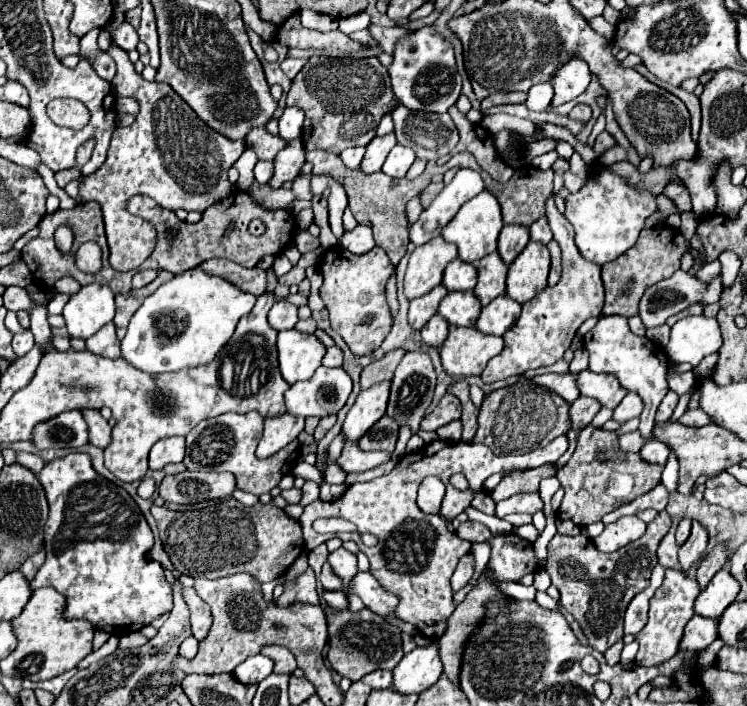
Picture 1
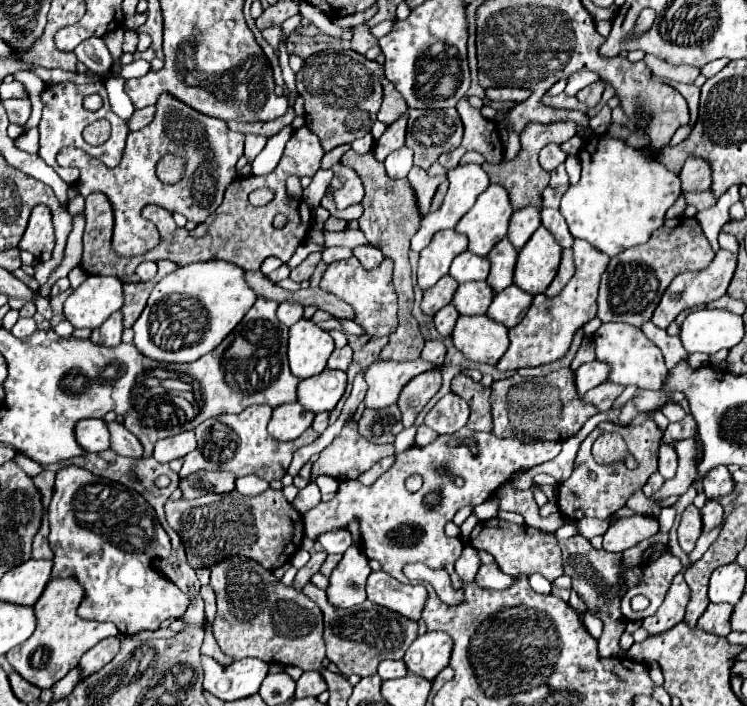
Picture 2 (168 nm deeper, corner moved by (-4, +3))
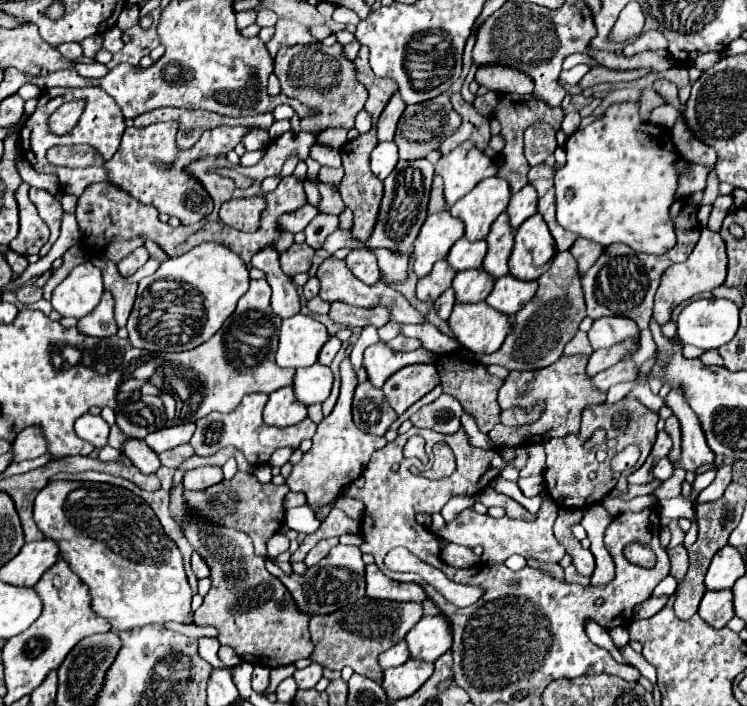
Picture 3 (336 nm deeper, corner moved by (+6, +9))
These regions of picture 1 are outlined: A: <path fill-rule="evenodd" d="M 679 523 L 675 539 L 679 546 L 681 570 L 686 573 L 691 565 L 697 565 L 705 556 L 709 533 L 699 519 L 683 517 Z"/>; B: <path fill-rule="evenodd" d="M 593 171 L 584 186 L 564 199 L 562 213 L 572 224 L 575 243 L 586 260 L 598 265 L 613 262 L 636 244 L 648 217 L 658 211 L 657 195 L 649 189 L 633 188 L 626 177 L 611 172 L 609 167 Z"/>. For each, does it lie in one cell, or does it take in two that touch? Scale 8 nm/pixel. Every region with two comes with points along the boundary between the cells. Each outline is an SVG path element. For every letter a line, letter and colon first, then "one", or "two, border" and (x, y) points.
A: two, border (693, 519), (690, 523), (690, 533), (679, 547)
B: one

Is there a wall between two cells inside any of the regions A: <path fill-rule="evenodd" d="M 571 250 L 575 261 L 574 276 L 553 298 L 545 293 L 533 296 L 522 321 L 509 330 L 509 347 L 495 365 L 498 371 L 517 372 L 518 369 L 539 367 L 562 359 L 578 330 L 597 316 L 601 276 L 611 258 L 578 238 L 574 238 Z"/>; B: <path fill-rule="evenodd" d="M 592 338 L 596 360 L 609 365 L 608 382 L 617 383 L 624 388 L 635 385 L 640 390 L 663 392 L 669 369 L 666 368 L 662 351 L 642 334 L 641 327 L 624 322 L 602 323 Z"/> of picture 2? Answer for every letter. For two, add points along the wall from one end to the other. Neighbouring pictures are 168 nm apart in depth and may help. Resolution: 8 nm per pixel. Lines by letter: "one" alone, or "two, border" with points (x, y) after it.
A: one
B: one

